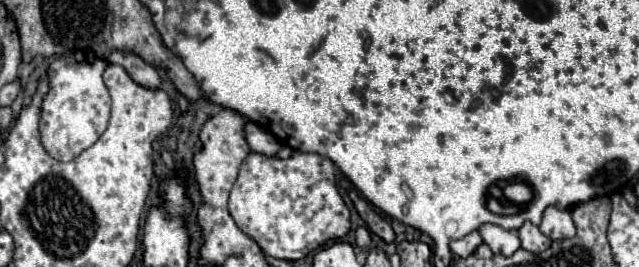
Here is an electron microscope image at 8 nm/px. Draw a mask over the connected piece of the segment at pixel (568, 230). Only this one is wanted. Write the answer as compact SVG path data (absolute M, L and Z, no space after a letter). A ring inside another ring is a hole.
M547 207L543 213L543 221L539 225L541 233L551 239L571 239L575 235L575 225L569 211L561 211L557 207Z

